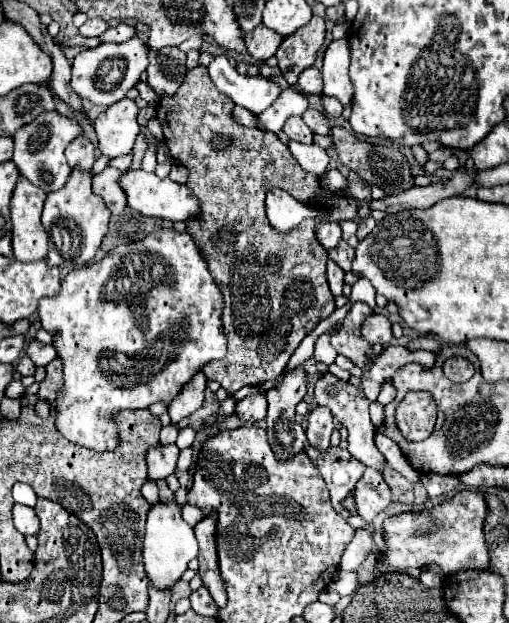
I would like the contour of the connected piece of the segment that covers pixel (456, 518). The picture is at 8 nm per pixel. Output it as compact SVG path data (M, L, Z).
M473 490L457 492L453 498L445 500L443 504L433 506L433 508L423 510L423 512L403 512L403 514L391 516L383 522L387 554L383 554L383 564L379 564L379 566L391 566L395 570L405 572L405 570L435 564L443 570L445 576L465 572L465 570L485 570L489 566L489 552L487 552L487 546L485 546L485 538L483 538L485 518L487 518L485 494L473 492Z

